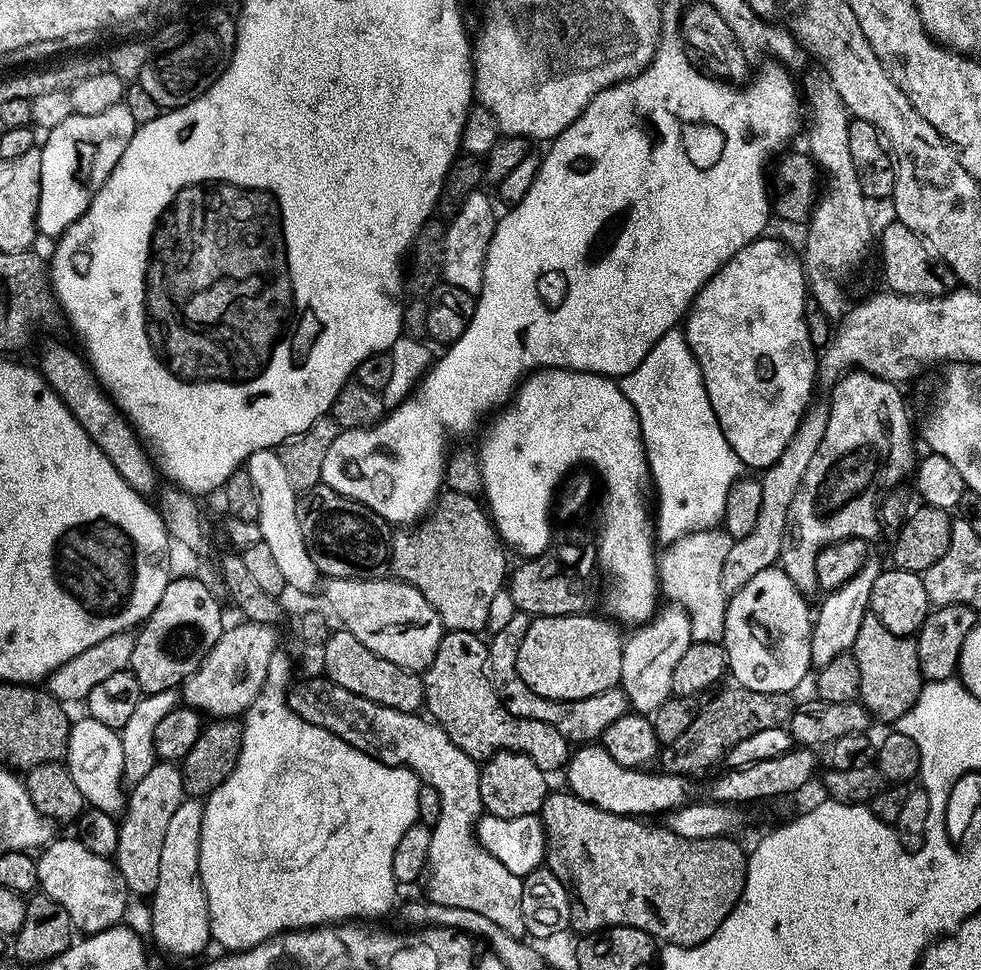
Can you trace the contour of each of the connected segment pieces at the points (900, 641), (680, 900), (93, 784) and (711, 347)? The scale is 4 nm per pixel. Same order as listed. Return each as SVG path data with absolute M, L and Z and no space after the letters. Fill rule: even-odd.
M869 614L862 618L862 626L858 626L858 638L854 638L851 653L858 662L858 700L867 708L869 715L877 721L895 722L902 718L902 714L914 706L922 687L915 639L890 634L876 616Z
M567 790L549 791L544 800L542 819L546 837L546 867L568 887L568 894L572 898L571 927L577 928L577 933L597 932L600 928L621 924L646 930L646 934L664 944L693 948L710 939L740 901L748 873L748 852L734 840L736 838L727 835L711 840L679 837L667 826L659 824L659 828L656 824L643 824L645 821L640 818L607 812ZM628 856L634 856L632 862L636 862L636 868L638 862L642 862L642 866L650 866L654 870L650 890L656 896L624 896L634 894L634 884L638 884L634 878L630 880L630 876L624 880L624 866L626 870L630 866Z
M83 718L68 729L68 751L66 767L70 778L74 778L74 786L82 790L82 798L91 807L102 810L106 814L119 817L126 808L126 792L120 789L125 783L124 755L122 742L117 729L102 726L102 722L91 718Z
M761 238L752 240L743 248L738 250L723 266L715 272L709 280L700 288L700 292L692 301L691 308L686 313L686 319L682 324L684 337L688 339L690 350L702 370L702 378L706 386L706 394L710 398L710 406L714 406L714 414L722 426L722 434L726 434L726 442L738 454L741 465L745 469L757 468L763 470L768 468L786 450L786 446L794 438L794 434L800 428L800 423L808 410L809 404L813 403L812 387L818 384L818 352L814 347L812 333L808 331L808 321L806 319L806 308L804 312L804 296L806 300L806 277L804 274L804 265L801 257L796 256L780 240L768 240Z

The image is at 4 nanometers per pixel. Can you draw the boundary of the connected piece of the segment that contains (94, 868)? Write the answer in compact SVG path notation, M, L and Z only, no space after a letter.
M79 838L53 839L36 860L39 891L66 910L66 914L81 933L91 934L117 927L128 908L130 893L115 863L107 856L90 854Z

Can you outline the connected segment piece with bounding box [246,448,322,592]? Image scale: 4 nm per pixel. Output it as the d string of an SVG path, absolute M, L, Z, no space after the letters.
M267 448L250 454L246 461L246 471L250 474L250 482L258 490L258 529L259 539L270 546L273 557L282 570L282 578L289 589L297 588L300 592L317 591L322 574L314 566L310 554L306 550L306 542L302 542L302 526L298 526L296 506L298 493L290 486L290 478L282 467L279 451Z

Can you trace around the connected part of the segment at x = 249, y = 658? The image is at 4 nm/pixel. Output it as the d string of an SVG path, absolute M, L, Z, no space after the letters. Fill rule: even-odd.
M239 623L233 628L232 625L225 627L218 642L214 642L210 654L202 658L198 670L194 670L194 674L190 674L190 678L183 682L183 703L189 708L195 708L205 717L239 717L248 711L254 698L258 698L258 694L264 689L268 663L277 651L277 629L271 624Z

